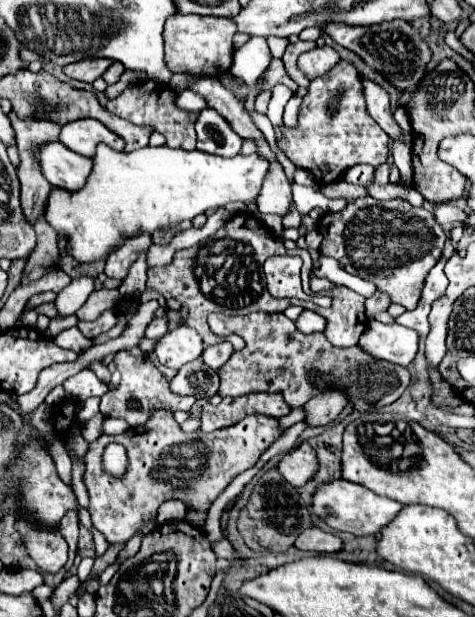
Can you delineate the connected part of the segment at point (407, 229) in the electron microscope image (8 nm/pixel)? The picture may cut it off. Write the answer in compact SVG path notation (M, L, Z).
M370 196L356 198L342 212L322 216L318 230L324 236L320 246L324 256L336 258L346 272L374 282L378 290L390 294L392 302L402 304L406 310L418 306L424 280L440 260L448 240L426 208L414 208L406 200L378 202Z

